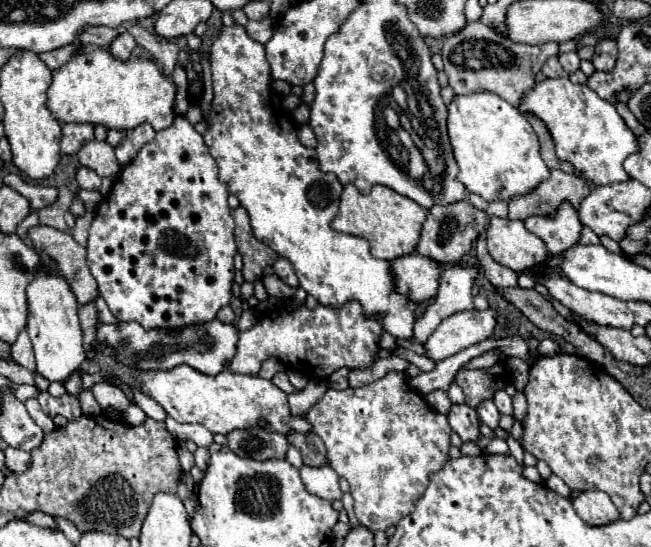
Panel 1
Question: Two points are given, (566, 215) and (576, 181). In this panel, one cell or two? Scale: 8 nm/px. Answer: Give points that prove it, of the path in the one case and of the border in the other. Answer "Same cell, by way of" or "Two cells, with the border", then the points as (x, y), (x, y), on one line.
Two cells, with the border (524, 221), (528, 216), (533, 215), (553, 216), (558, 206), (565, 201), (571, 202), (574, 208), (577, 209)

